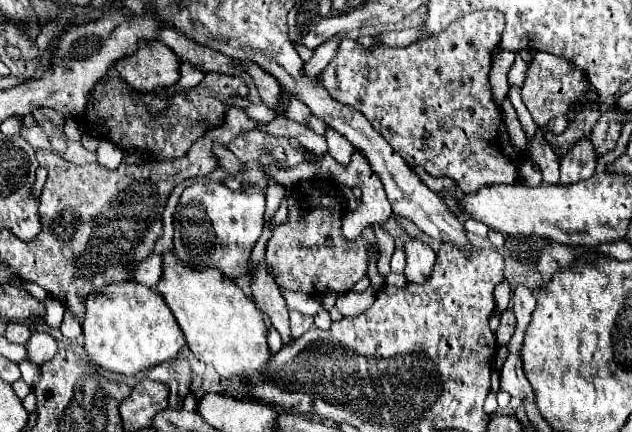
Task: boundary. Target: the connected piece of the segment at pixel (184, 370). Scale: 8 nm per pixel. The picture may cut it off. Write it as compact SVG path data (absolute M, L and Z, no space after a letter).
M176 357L174 361L162 363L154 369L148 369L145 374L152 381L160 381L160 383L168 385L170 407L180 407L182 399L190 393L192 369L190 369L190 363L186 357Z

